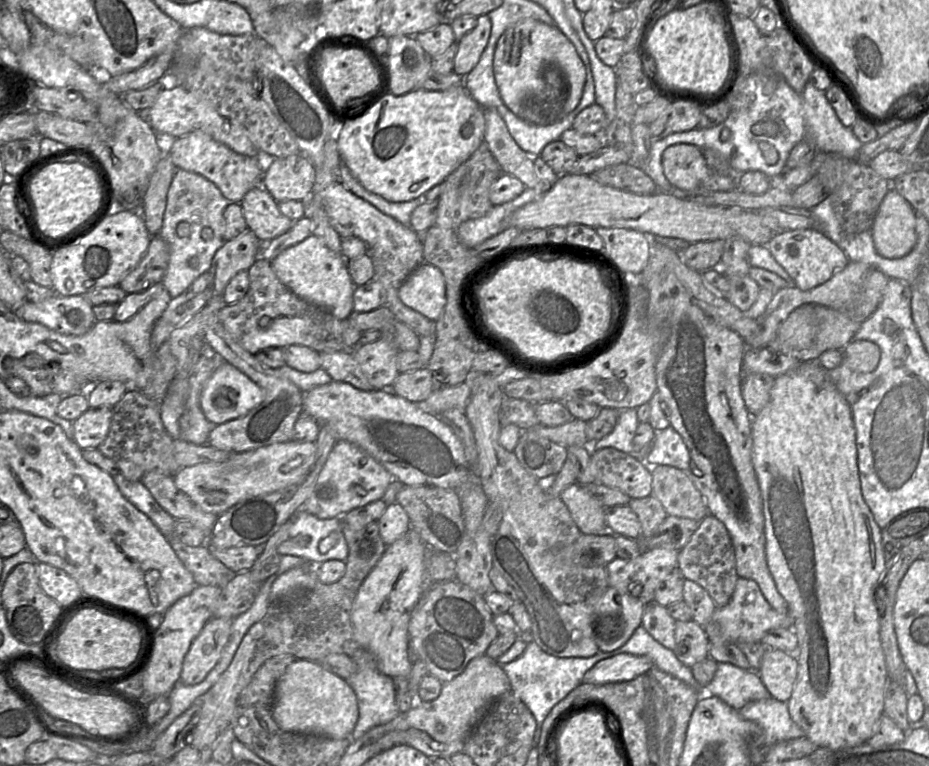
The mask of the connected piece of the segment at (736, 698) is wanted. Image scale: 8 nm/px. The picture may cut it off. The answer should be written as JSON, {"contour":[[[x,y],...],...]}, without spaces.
{"contour":[[[718,663],[712,681],[701,690],[723,700],[736,710],[756,700],[771,697],[758,672],[744,670],[729,663]]]}

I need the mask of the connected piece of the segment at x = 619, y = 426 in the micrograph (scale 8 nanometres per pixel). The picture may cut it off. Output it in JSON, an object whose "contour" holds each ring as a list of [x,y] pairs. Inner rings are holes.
{"contour":[[[636,408],[619,411],[614,429],[605,437],[589,444],[591,453],[606,447],[613,447],[625,453],[635,454],[633,438],[639,424]]]}

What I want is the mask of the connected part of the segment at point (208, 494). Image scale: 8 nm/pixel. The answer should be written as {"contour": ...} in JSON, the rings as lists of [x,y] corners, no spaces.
{"contour":[[[291,440],[232,454],[224,462],[187,466],[179,469],[173,479],[175,486],[201,510],[219,516],[239,502],[300,483],[313,467],[316,452],[315,442]]]}

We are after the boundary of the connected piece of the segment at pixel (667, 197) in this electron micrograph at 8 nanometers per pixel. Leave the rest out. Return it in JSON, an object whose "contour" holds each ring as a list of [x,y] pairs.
{"contour":[[[563,174],[539,199],[530,202],[509,216],[509,227],[531,230],[536,228],[548,229],[552,226],[567,227],[572,224],[583,224],[593,228],[620,227],[640,231],[649,237],[679,238],[689,243],[710,240],[726,240],[741,237],[751,245],[767,245],[776,234],[763,225],[758,211],[743,209],[736,206],[706,206],[683,200],[667,192],[655,194],[635,194],[628,191],[599,183],[592,175]]]}

